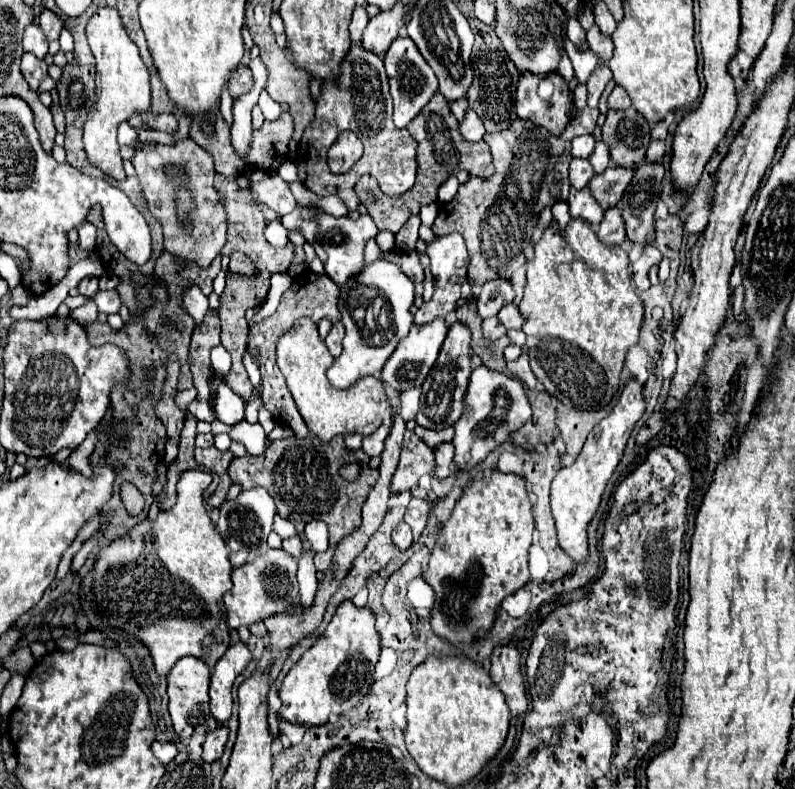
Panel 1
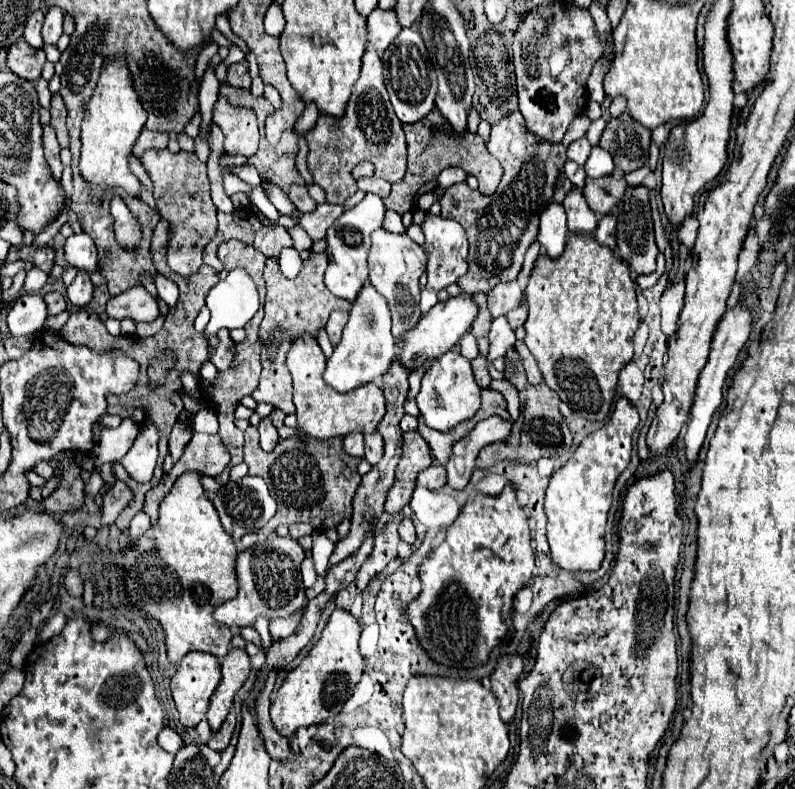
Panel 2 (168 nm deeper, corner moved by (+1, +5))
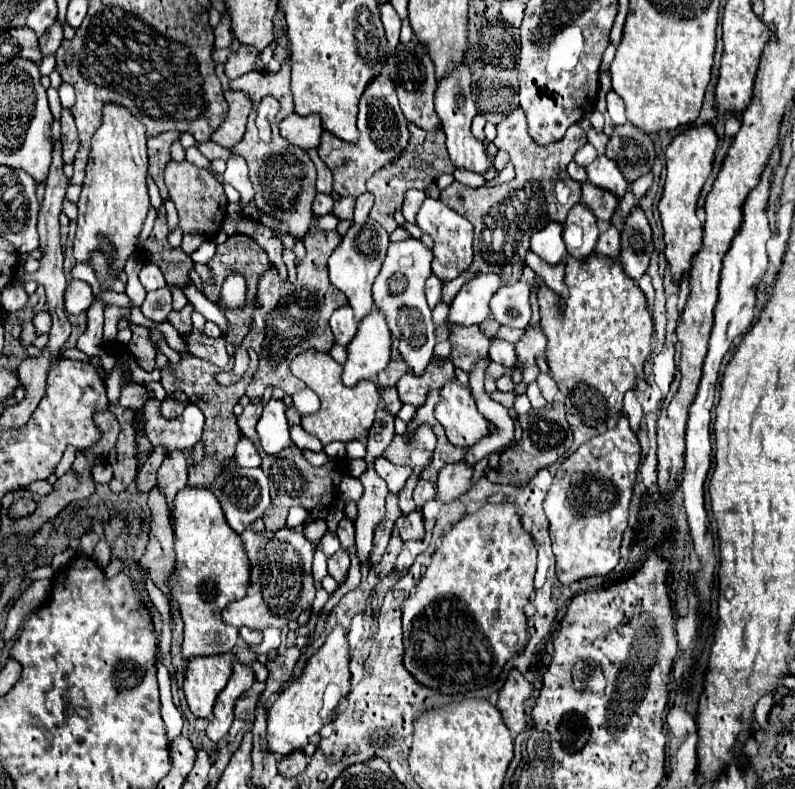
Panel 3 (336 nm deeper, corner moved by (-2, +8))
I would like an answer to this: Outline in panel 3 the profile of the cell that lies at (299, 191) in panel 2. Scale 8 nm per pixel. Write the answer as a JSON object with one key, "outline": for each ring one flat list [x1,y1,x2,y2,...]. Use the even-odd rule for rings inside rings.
{"outline":[[317,194,315,202,313,202,313,214,315,216,325,216,333,210,333,204,335,204,335,200,329,194]]}

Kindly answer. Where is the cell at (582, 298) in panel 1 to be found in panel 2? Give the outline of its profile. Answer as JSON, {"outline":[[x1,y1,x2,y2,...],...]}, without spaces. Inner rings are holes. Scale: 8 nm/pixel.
{"outline":[[574,233,568,237,566,249,560,257,538,257,526,287,528,301,528,319,526,329,526,347,538,361,544,383,558,393,558,397,570,405,578,415,592,421,606,421,612,411,616,397,618,371,634,355,634,333,640,325,640,313,636,305,636,291,630,279,628,267,622,259,614,257,614,251,598,245,588,233]]}

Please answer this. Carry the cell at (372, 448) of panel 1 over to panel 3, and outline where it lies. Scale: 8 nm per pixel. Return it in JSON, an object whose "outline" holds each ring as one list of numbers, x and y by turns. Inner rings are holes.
{"outline":[[377,458,375,470,377,470,377,474,387,482,389,492,399,492,399,490,403,490,407,478,411,476,411,468,391,464,391,462,387,462,385,458]]}

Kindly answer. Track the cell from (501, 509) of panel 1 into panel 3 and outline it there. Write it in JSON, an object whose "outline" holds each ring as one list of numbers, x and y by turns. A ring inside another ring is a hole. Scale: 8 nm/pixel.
{"outline":[[485,502,445,536,415,596,401,604,403,666,427,688,465,694,499,680,505,662,527,646,525,604,533,594,537,548,523,530,515,504]]}

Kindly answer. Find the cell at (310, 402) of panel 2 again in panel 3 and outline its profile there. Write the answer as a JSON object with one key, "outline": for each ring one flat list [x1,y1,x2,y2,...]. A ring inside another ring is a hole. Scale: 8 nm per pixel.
{"outline":[[305,350,291,362,291,372,299,380,303,380,319,398,321,408,315,414,301,416,301,426,305,432,317,436,321,444,329,444,333,440,351,442,351,440,365,440,369,428,375,422,375,412,379,406,379,390,377,384,371,380,363,380,357,386,345,386,341,380,343,366,337,364,329,354,317,350]]}

